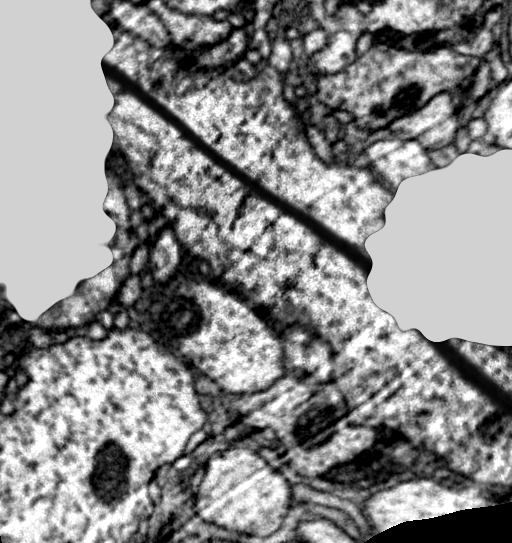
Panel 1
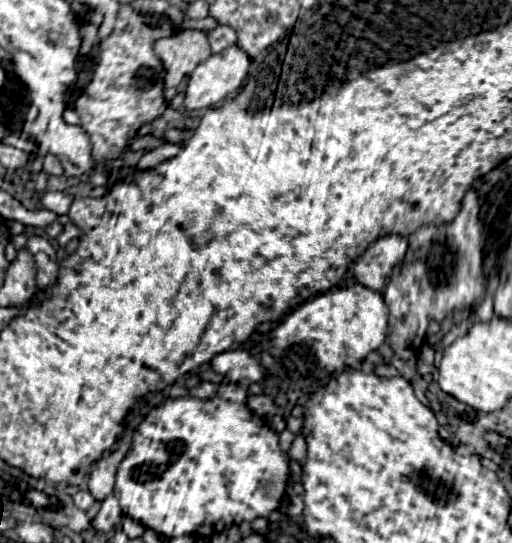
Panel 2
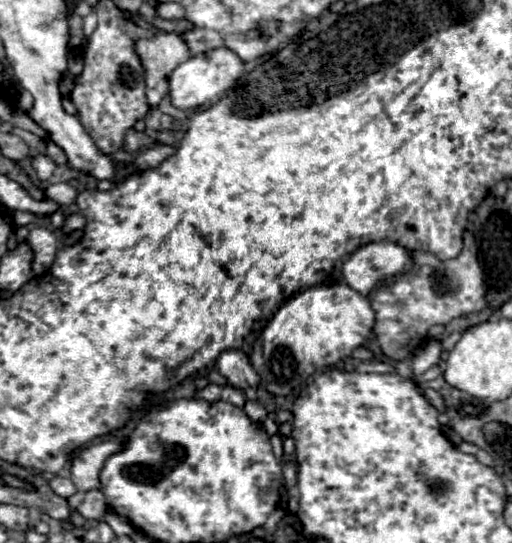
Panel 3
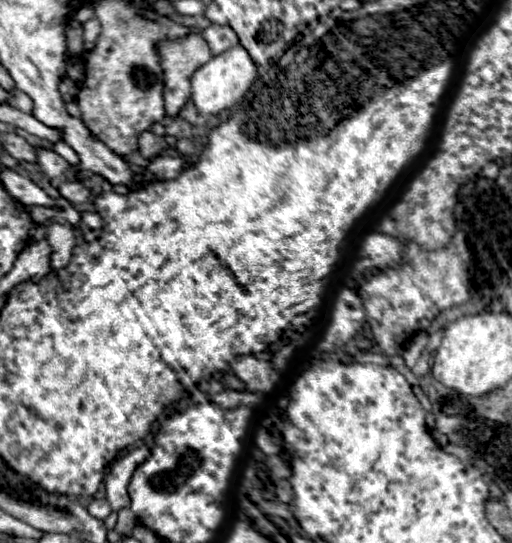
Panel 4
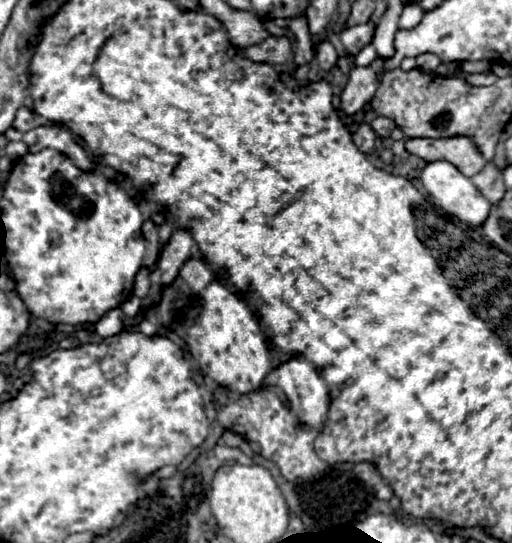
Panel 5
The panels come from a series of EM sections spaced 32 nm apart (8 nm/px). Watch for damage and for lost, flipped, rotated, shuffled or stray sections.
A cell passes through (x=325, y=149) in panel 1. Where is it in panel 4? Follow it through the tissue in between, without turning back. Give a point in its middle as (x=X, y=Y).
(x=164, y=167)

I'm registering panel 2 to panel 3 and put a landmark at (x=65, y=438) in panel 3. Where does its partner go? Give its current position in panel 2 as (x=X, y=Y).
(x=86, y=452)

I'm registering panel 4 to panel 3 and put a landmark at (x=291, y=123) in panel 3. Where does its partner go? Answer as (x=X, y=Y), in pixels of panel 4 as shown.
(x=310, y=153)

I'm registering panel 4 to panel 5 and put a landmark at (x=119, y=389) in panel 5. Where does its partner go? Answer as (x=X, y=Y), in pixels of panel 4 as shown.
(x=350, y=452)

